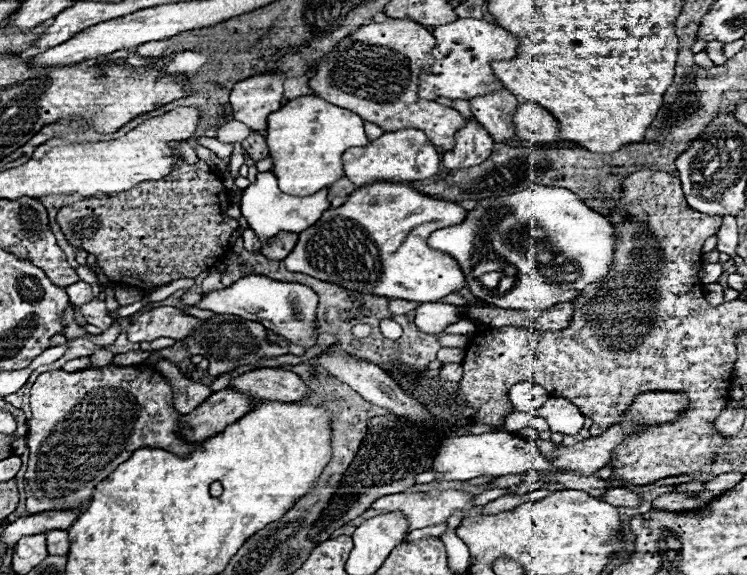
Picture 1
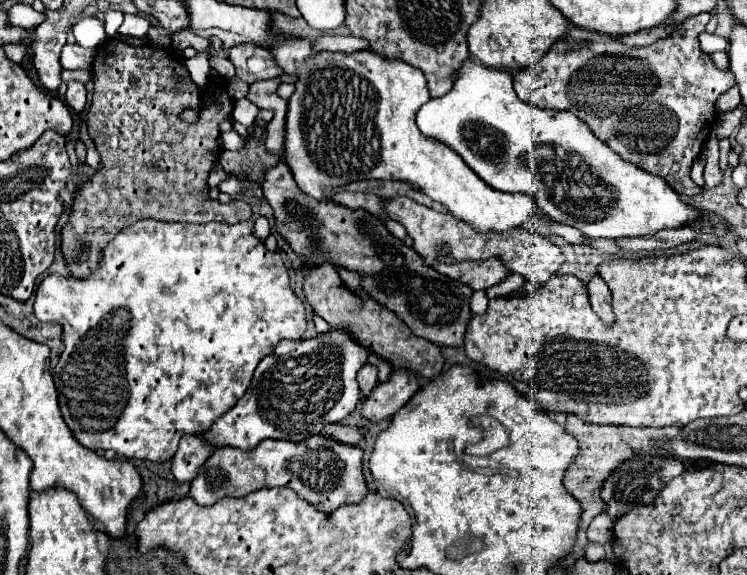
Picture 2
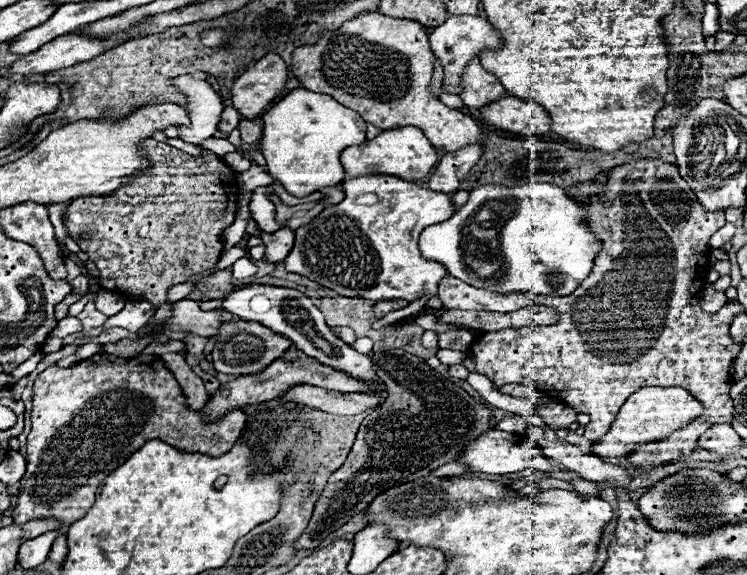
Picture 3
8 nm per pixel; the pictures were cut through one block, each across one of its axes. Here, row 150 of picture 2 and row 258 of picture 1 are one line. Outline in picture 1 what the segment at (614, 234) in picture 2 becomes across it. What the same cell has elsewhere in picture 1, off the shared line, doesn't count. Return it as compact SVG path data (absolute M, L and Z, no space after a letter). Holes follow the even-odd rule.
M532 184L528 190L504 196L504 200L480 200L462 224L432 232L428 244L456 258L476 298L498 308L544 310L552 304L572 302L580 290L604 278L612 268L616 238L608 218L586 206L574 192ZM482 262L500 262L504 272L514 276L514 286L506 294L486 288L474 276L474 268Z

